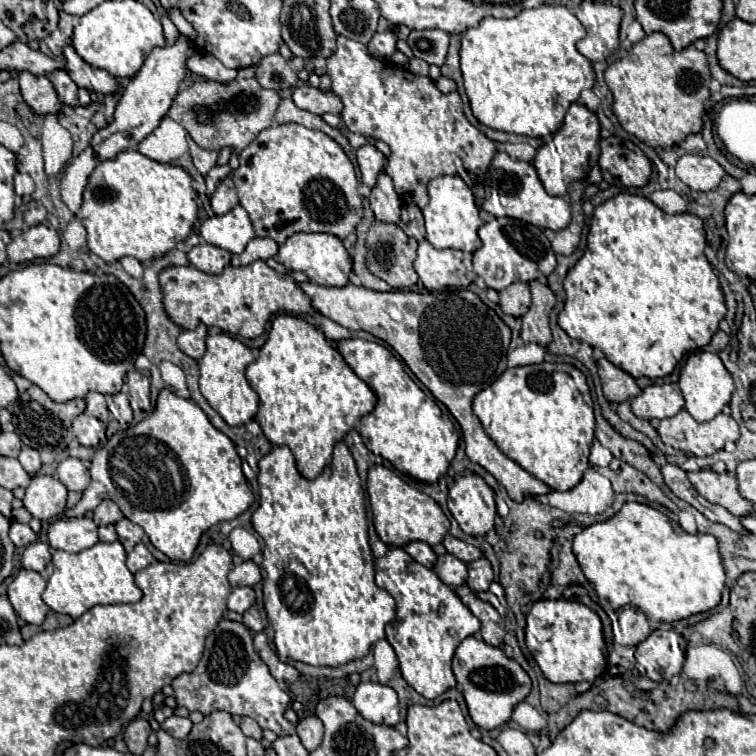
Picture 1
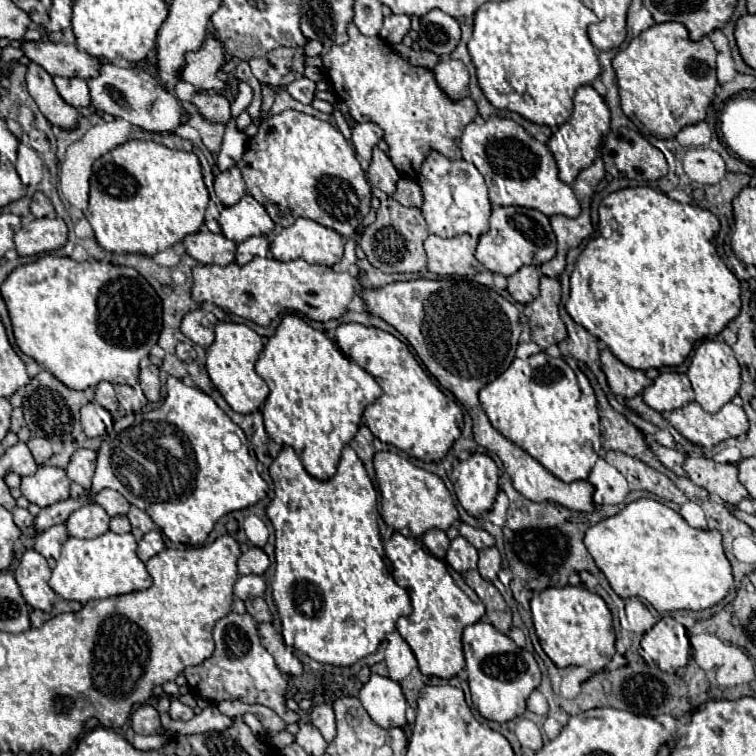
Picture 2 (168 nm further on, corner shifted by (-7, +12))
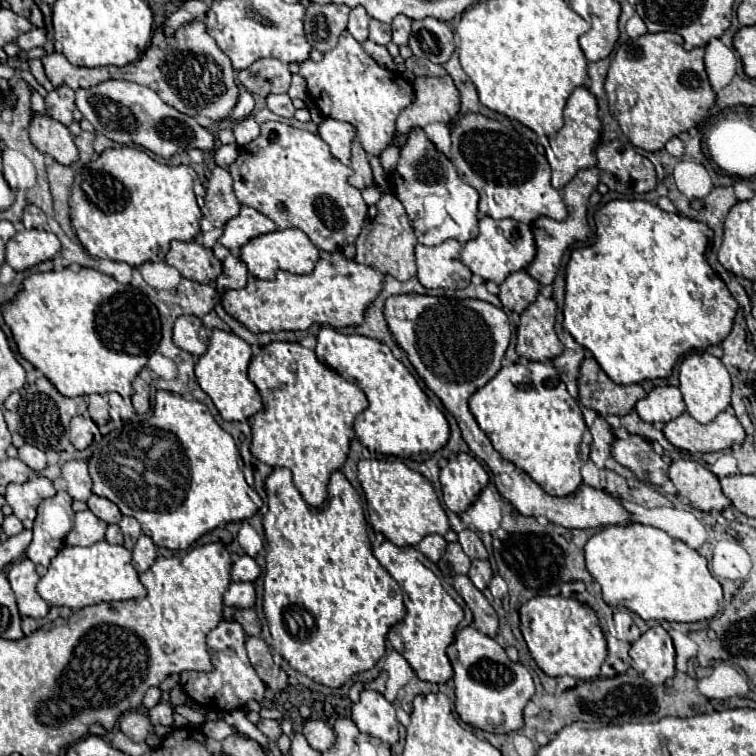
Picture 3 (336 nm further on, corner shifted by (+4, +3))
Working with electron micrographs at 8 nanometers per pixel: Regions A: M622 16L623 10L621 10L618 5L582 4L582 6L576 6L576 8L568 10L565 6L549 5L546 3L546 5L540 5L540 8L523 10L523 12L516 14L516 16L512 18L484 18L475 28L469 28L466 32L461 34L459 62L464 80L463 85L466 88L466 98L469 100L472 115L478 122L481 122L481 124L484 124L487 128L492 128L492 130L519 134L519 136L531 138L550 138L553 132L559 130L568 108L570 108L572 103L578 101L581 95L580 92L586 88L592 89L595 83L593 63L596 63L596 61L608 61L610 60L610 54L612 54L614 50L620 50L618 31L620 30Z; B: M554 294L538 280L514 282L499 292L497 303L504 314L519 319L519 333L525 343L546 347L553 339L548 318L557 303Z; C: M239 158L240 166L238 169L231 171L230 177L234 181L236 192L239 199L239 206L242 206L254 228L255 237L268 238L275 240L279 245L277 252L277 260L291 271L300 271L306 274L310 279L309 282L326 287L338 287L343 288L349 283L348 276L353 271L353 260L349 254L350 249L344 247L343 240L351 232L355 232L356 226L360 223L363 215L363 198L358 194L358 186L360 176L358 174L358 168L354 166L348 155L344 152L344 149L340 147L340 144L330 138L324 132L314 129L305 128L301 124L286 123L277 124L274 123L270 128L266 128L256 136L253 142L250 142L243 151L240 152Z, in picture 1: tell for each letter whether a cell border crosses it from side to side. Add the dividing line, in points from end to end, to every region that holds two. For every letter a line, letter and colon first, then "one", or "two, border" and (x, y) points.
A: two, border (580, 7), (573, 13), (583, 25), (585, 35), (575, 44), (575, 47), (593, 62)
B: two, border (529, 283), (530, 302), (527, 310), (519, 320)
C: two, border (342, 240), (332, 233), (302, 231), (293, 233), (279, 245)

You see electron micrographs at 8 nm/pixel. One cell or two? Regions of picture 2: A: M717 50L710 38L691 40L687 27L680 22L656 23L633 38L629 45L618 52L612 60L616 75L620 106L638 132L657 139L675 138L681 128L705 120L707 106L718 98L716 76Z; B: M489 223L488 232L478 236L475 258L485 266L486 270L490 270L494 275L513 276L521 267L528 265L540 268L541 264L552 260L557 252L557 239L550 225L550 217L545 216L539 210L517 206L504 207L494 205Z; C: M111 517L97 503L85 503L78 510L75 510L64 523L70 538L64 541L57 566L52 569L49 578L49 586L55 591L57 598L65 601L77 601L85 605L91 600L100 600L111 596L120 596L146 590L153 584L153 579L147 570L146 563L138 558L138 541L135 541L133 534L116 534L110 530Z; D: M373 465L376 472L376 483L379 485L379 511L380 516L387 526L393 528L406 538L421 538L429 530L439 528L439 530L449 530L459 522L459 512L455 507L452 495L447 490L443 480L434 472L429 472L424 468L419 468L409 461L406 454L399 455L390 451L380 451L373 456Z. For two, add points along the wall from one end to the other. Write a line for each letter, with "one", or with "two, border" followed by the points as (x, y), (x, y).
A: one
B: one
C: two, border (109, 529), (95, 537), (70, 537)
D: one

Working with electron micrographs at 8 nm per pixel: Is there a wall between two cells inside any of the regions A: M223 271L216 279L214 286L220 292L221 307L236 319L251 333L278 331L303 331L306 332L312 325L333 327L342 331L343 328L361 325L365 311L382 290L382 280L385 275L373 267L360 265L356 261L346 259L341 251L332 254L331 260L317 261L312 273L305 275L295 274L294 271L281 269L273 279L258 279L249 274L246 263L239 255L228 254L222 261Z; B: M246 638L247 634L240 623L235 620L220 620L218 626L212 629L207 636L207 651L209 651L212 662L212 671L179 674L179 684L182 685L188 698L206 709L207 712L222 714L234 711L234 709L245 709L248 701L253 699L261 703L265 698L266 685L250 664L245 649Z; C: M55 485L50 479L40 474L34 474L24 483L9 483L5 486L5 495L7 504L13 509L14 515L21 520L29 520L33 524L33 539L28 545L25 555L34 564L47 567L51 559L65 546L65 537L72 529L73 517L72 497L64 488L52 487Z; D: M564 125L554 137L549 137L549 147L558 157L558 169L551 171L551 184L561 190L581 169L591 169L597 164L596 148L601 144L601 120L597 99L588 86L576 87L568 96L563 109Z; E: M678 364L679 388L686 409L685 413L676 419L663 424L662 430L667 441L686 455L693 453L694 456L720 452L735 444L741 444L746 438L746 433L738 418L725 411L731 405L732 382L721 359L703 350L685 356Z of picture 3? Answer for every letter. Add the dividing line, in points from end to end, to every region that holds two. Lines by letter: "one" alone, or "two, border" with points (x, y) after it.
A: two, border (250, 275), (243, 286), (237, 289), (226, 288), (220, 293)
B: one
C: two, border (58, 488), (52, 496), (42, 500), (37, 505), (35, 518), (32, 523)
D: one
E: two, border (724, 411), (706, 423), (699, 422), (685, 412)

